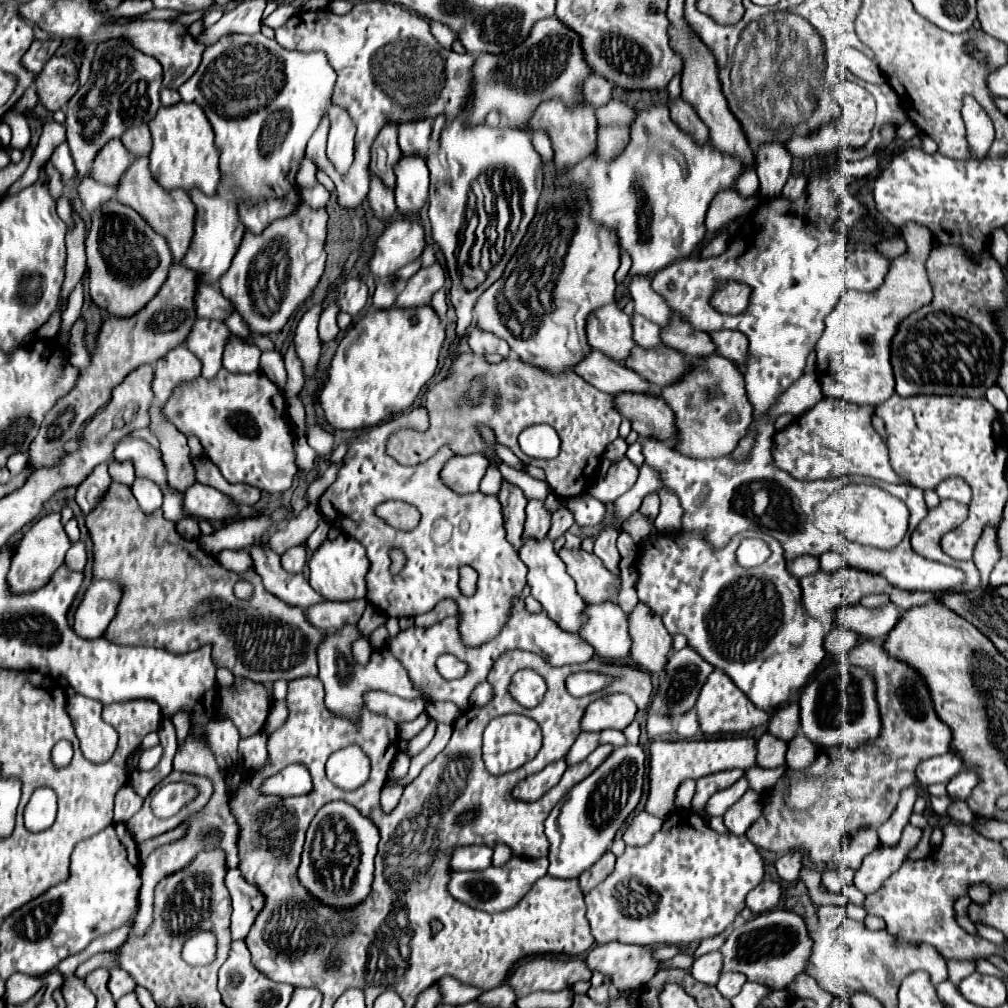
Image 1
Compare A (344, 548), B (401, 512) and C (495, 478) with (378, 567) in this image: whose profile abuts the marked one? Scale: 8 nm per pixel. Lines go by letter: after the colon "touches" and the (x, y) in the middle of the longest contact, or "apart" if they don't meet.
A: touches (366, 557)
B: touches (391, 525)
C: touches (487, 493)

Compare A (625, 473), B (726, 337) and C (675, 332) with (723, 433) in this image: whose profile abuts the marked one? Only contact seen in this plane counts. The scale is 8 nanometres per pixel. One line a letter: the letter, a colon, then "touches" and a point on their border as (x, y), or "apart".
A: apart
B: touches (731, 360)
C: touches (703, 357)

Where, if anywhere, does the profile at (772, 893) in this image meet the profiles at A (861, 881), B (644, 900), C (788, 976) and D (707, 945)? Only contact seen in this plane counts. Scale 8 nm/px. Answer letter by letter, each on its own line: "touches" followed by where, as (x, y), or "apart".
A: apart
B: touches (750, 890)
C: touches (765, 912)
D: apart

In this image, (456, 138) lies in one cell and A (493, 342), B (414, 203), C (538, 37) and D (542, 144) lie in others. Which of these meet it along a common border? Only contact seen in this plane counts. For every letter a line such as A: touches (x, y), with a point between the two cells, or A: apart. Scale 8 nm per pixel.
A: touches (467, 329)
B: touches (429, 180)
C: touches (518, 127)
D: touches (536, 149)

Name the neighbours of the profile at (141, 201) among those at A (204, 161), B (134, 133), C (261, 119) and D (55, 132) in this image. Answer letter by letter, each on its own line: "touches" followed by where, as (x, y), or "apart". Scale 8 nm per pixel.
A: touches (155, 179)
B: touches (140, 156)
C: touches (193, 225)
D: apart

